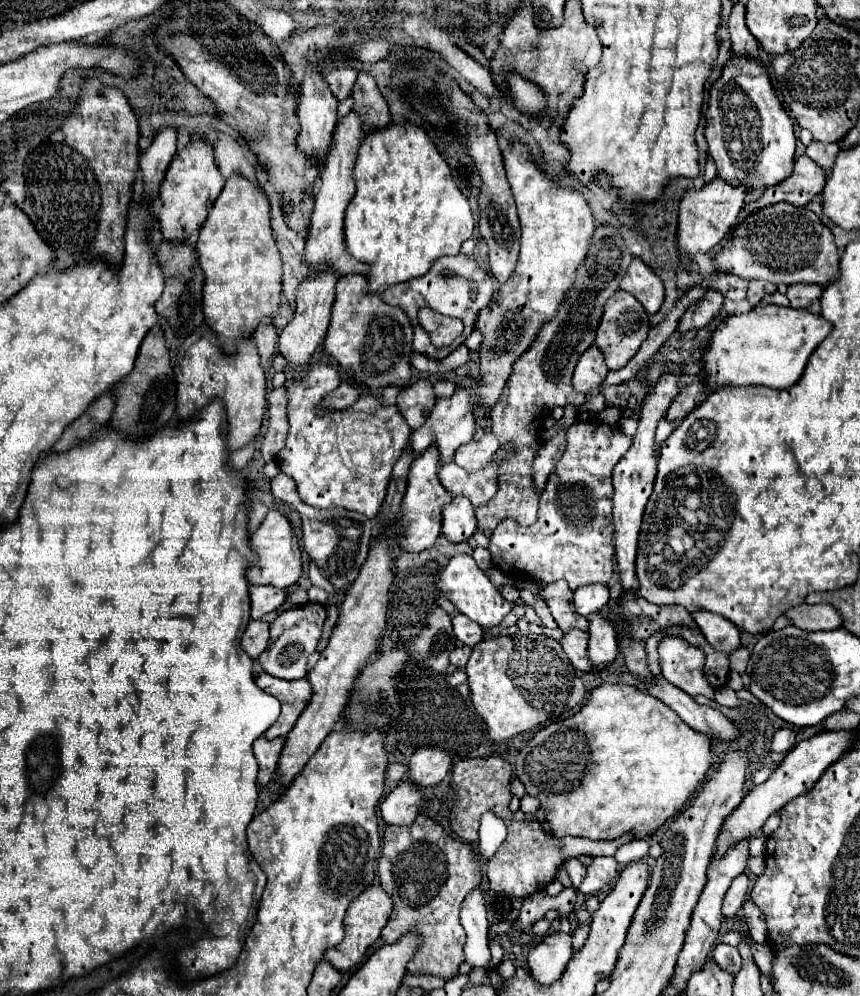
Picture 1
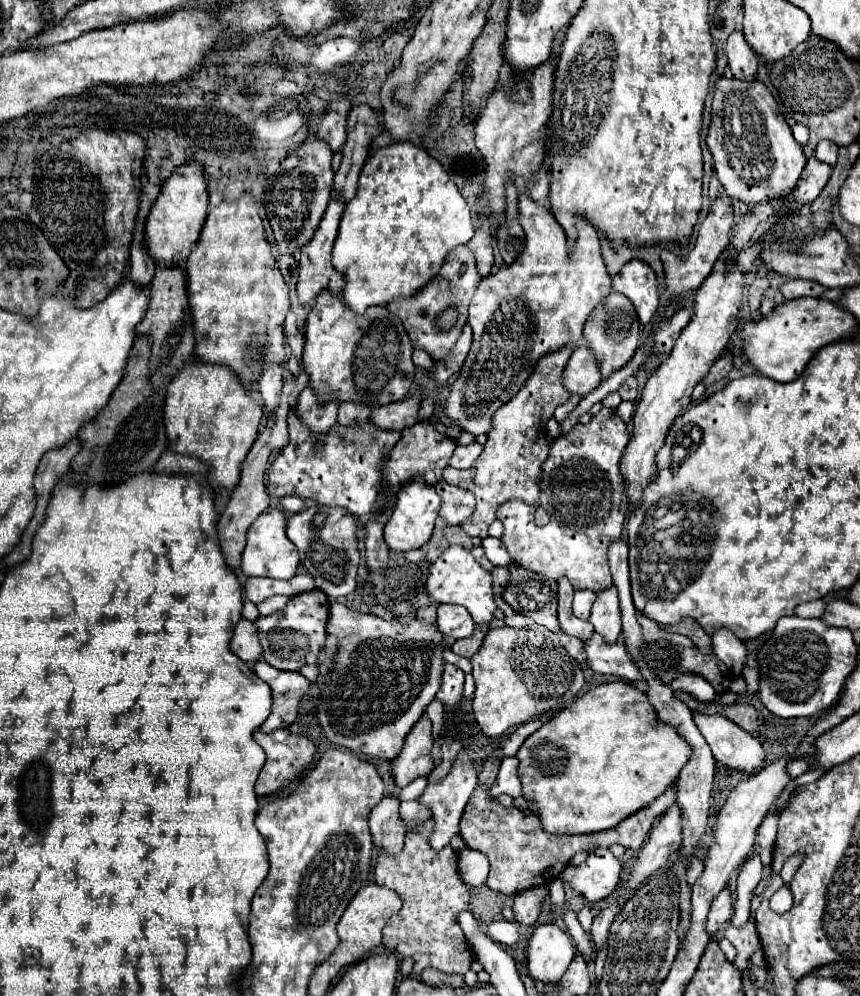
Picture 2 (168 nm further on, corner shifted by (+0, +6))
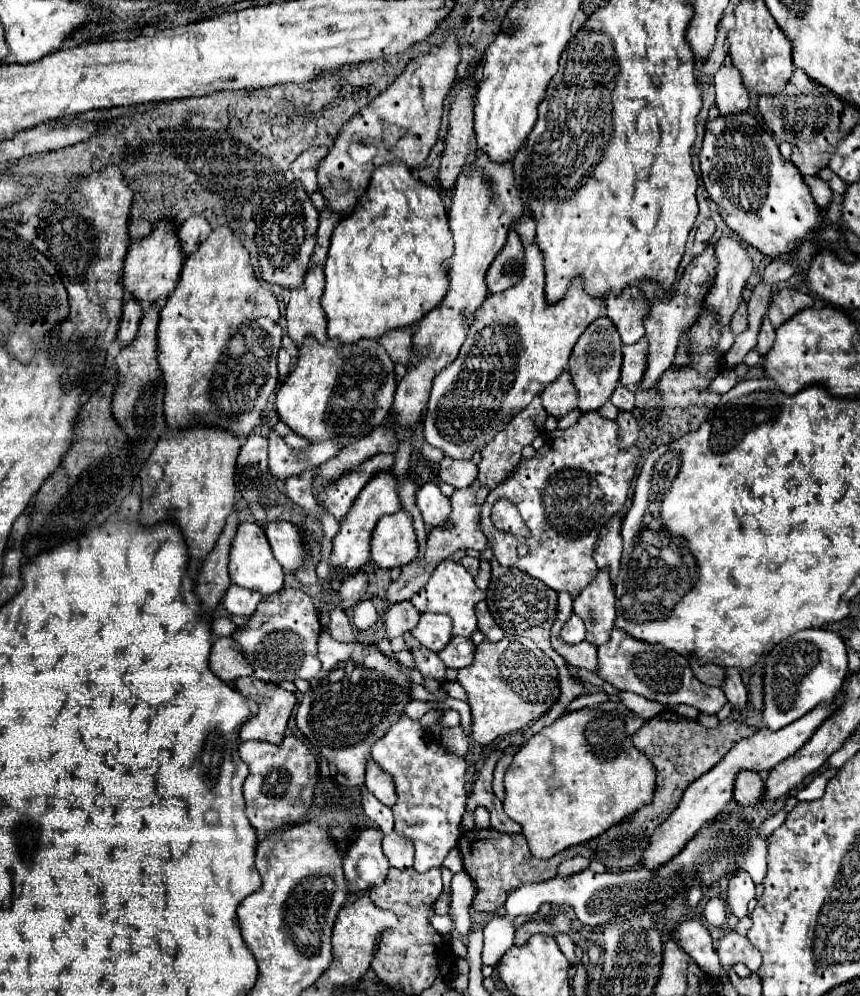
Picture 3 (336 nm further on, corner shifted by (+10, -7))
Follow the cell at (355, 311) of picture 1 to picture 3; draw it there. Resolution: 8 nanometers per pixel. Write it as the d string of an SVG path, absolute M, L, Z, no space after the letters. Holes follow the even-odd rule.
M307 335L299 347L299 361L293 373L275 393L275 411L297 435L313 443L335 439L345 447L385 423L395 387L395 363L377 339L361 339L347 349L339 339L319 343L313 335Z

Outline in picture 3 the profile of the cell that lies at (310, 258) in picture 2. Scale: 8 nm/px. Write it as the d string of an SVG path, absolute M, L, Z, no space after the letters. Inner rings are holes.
M321 265L307 269L303 287L291 289L291 299L285 309L287 333L301 345L305 335L313 335L319 341L327 339L327 317L321 307L321 297L325 289L325 275Z

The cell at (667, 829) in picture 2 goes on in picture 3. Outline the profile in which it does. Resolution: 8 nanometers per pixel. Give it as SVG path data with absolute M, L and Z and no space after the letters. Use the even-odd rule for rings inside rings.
M841 695L835 697L835 701L831 705L819 705L815 707L815 711L809 711L809 715L805 715L803 719L791 723L789 727L783 727L779 731L771 731L771 729L759 729L755 735L737 741L729 753L705 775L701 775L699 779L695 779L687 791L683 793L677 809L669 815L667 821L663 821L657 829L655 835L651 835L651 839L647 841L647 851L643 851L643 867L655 871L655 867L663 867L663 863L671 861L687 843L687 839L693 839L693 835L697 835L697 831L711 821L713 817L717 817L725 805L731 801L733 795L733 781L735 775L741 769L751 769L751 771L763 771L763 769L771 769L777 763L781 763L783 759L787 759L789 755L793 755L799 747L803 747L803 743L809 739L809 735L813 735L817 731L817 727L833 713L833 707L841 703Z

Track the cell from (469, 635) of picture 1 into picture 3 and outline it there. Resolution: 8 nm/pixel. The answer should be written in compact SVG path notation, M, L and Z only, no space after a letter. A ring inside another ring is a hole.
M423 613L419 625L411 631L417 641L421 641L427 649L439 653L451 639L451 619L447 615Z

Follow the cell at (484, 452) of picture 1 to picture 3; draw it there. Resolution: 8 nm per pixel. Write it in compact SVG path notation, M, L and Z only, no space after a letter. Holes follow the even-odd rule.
M443 457L441 467L439 467L439 479L463 489L469 487L477 477L477 465L469 459L469 461L459 461L459 459L451 459L451 457Z

